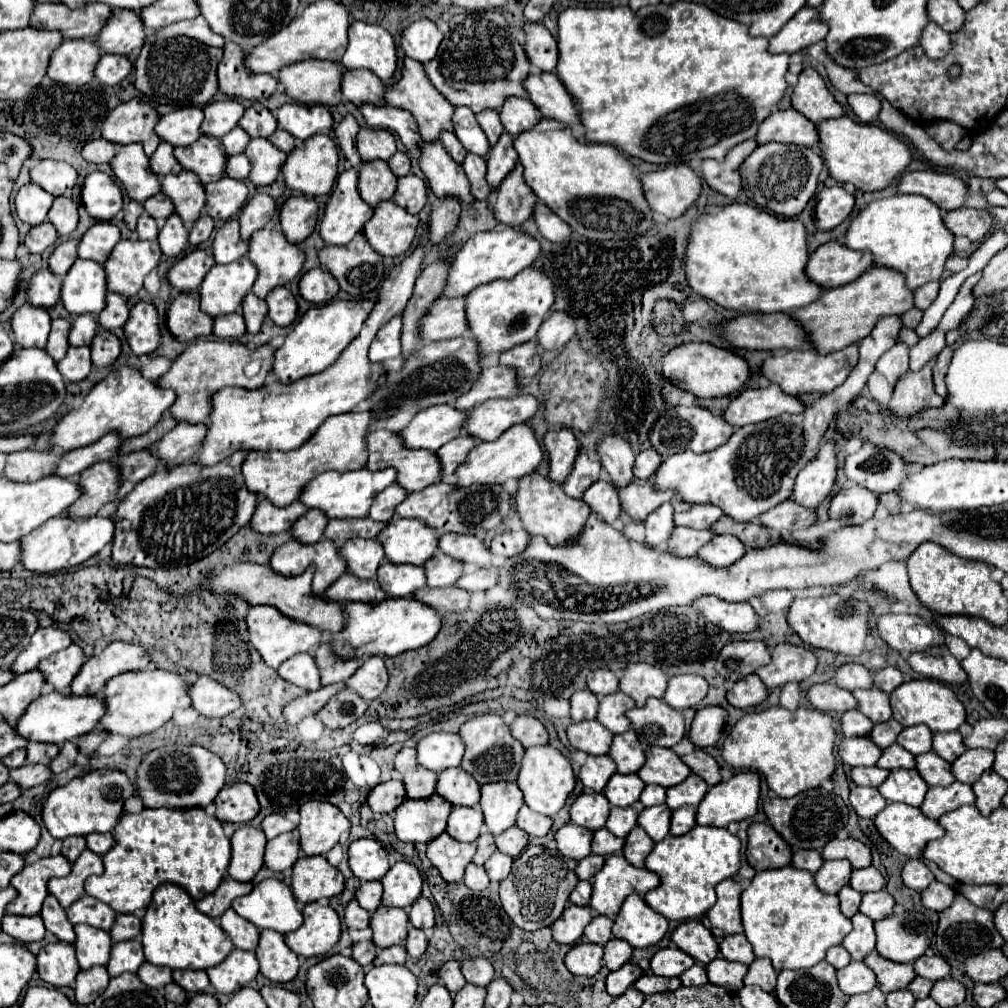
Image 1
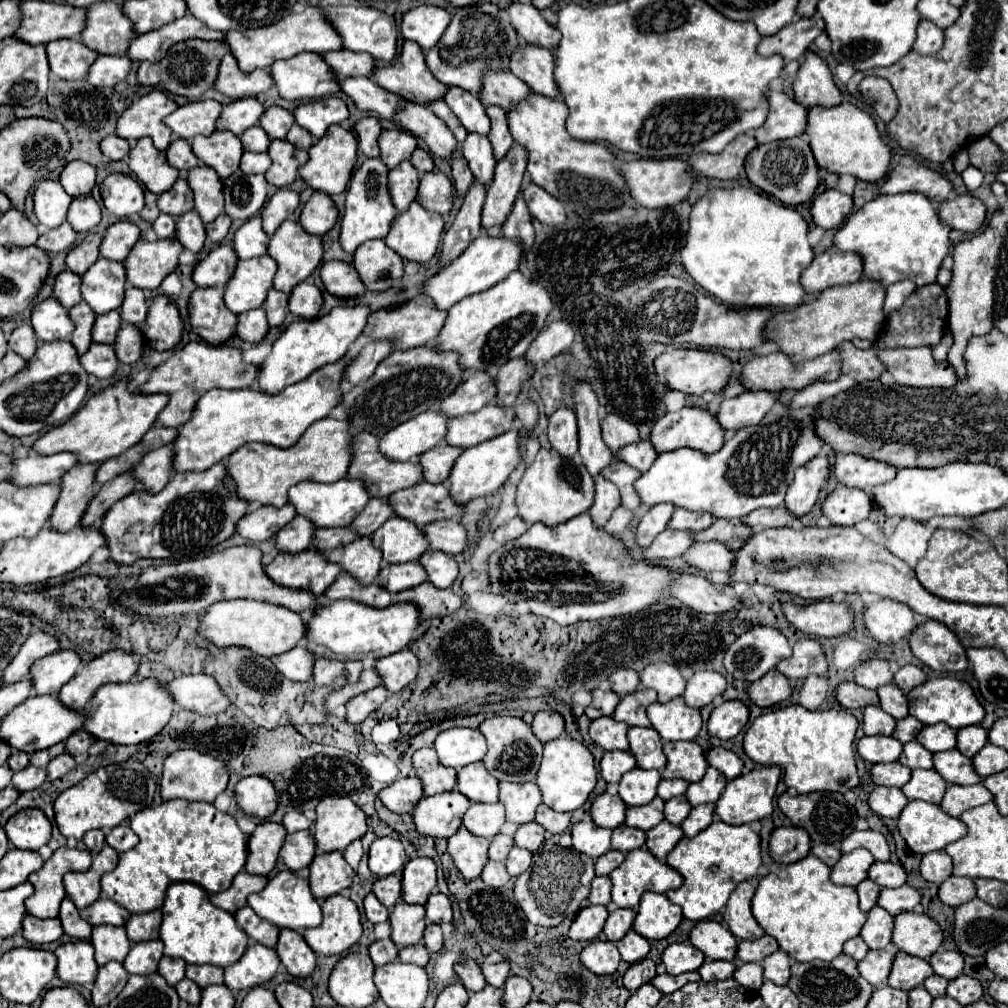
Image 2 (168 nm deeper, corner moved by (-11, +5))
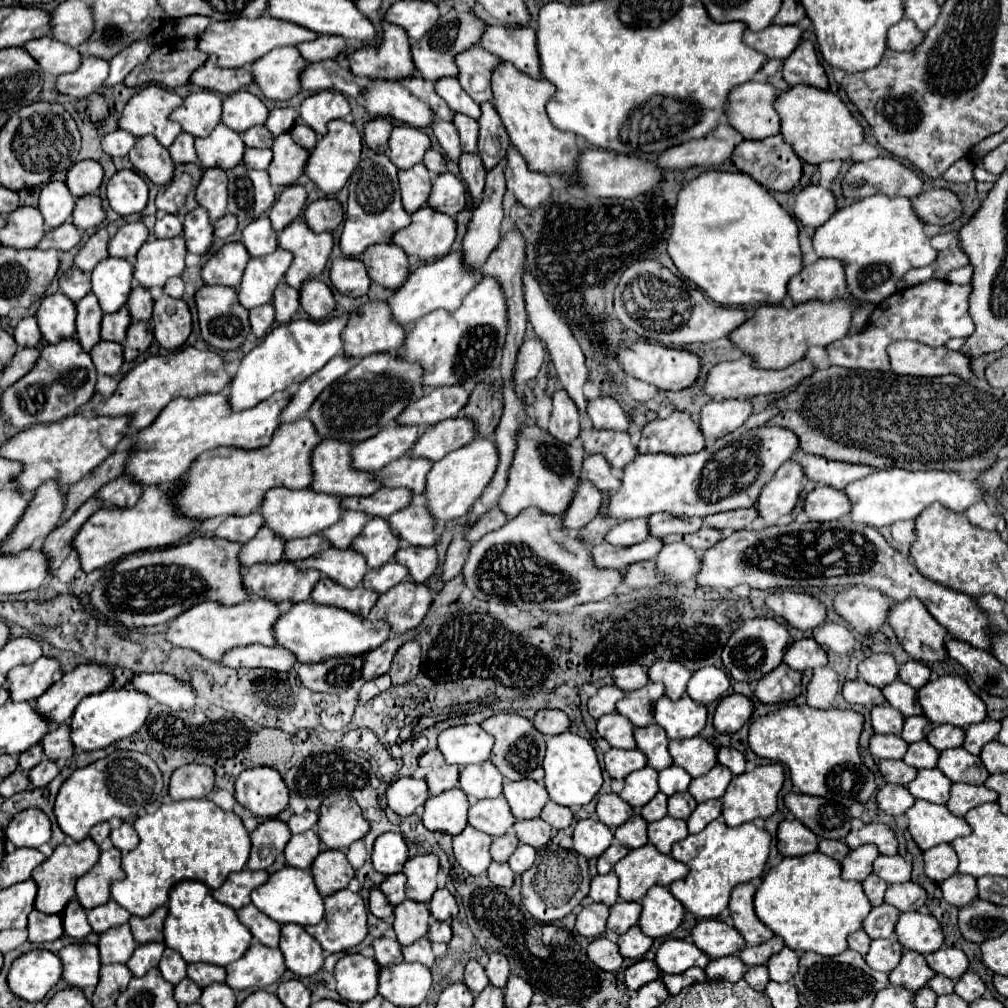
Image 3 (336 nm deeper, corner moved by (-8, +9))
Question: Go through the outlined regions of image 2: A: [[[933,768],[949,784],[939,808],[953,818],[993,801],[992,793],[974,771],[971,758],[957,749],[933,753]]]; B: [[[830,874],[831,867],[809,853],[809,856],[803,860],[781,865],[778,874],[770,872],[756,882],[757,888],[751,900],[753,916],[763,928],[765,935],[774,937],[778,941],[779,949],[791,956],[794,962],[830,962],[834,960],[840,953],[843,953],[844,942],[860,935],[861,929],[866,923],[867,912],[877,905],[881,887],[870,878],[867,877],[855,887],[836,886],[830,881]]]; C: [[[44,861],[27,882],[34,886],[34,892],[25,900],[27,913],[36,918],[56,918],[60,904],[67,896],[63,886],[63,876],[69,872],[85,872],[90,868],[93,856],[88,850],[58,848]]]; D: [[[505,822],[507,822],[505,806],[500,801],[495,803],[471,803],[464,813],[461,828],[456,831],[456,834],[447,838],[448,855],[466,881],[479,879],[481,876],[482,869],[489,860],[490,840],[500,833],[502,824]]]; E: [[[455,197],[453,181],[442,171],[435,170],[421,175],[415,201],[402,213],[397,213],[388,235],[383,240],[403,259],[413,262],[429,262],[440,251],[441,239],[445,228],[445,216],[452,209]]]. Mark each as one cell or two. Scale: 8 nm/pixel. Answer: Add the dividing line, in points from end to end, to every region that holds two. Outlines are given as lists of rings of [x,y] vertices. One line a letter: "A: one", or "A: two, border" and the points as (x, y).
A: two, border (981, 782), (970, 785), (956, 783), (949, 785)
B: two, border (855, 887), (858, 906), (866, 913)
C: one
D: two, border (462, 825), (472, 833), (489, 840)
E: two, border (415, 201), (427, 210), (444, 216)

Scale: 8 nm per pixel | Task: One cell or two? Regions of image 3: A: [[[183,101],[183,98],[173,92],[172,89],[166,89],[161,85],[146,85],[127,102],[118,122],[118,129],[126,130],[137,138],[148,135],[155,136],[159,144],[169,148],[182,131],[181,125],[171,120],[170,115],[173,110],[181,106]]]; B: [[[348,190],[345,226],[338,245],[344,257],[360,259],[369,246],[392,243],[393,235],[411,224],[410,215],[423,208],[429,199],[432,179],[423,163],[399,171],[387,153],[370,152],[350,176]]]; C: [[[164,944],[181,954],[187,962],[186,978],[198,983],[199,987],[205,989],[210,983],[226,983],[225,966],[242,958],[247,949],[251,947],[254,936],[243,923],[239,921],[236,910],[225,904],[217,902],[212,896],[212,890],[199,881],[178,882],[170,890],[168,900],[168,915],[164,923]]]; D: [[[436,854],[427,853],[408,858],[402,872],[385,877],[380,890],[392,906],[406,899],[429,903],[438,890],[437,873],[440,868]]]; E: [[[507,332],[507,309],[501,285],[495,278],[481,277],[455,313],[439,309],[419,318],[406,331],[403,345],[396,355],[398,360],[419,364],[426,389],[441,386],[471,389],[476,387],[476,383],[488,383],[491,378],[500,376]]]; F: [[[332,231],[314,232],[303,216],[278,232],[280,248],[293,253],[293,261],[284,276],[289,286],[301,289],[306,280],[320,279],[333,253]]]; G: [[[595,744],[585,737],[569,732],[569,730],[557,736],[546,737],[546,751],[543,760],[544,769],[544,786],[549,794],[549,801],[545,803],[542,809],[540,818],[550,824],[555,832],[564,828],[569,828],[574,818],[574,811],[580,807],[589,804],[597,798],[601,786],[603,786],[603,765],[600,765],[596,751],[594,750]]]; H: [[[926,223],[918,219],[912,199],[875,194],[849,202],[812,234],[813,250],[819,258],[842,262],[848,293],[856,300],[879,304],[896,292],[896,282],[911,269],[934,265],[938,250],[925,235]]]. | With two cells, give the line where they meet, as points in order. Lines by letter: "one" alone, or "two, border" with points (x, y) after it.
A: one
B: two, border (399, 171), (397, 178), (401, 202), (409, 215)
C: two, border (188, 965), (191, 962), (206, 962), (219, 964), (224, 967)
D: two, border (402, 872), (406, 880), (406, 898)
E: one
F: one
G: two, border (549, 799), (562, 805), (574, 810)
H: one

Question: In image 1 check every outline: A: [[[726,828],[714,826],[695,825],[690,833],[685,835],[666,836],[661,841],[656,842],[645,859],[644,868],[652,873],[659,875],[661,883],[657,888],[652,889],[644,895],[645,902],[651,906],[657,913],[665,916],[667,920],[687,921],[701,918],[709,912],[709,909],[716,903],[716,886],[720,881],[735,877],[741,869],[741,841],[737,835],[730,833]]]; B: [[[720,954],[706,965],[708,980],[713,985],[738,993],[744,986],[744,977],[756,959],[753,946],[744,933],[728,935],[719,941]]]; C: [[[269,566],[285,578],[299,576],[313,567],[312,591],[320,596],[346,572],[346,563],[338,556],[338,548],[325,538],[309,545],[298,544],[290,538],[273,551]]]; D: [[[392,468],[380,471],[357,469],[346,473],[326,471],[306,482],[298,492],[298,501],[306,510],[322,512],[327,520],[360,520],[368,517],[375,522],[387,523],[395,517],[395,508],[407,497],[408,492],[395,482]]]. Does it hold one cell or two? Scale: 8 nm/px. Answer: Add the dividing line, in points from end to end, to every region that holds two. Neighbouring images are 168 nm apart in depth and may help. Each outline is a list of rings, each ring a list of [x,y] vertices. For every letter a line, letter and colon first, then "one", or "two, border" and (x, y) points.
A: one
B: two, border (719, 955), (733, 960), (747, 966)
C: one
D: two, border (394, 482), (383, 488), (372, 499), (368, 515)

